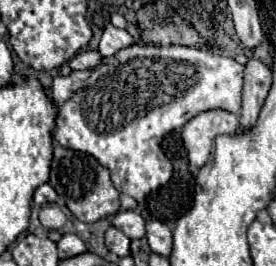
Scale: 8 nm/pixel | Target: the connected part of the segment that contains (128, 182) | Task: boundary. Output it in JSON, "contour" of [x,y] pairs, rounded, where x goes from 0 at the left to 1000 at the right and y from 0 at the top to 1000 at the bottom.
{"contour":[[[460,173],[409,211],[373,218],[366,241],[330,263],[257,263],[257,278],[243,286],[192,293],[185,361],[214,406],[192,519],[236,556],[344,586],[351,609],[402,647],[402,684],[438,729],[467,729],[496,759],[518,759],[540,722],[605,692],[627,654],[627,617],[598,586],[576,511],[612,504],[627,481],[670,474],[699,436],[750,414],[801,406],[866,429],[880,353],[880,263],[888,248],[851,233],[844,218],[793,211],[757,188],[678,173]]]}

